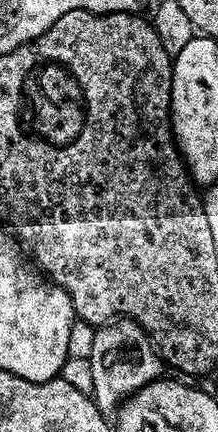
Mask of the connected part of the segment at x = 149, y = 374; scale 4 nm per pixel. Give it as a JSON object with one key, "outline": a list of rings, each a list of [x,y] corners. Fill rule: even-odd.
{"outline":[[[120,318],[96,327],[91,340],[89,359],[93,366],[93,390],[91,396],[104,414],[115,414],[120,404],[137,390],[164,375],[165,365],[151,337],[136,320]]]}

